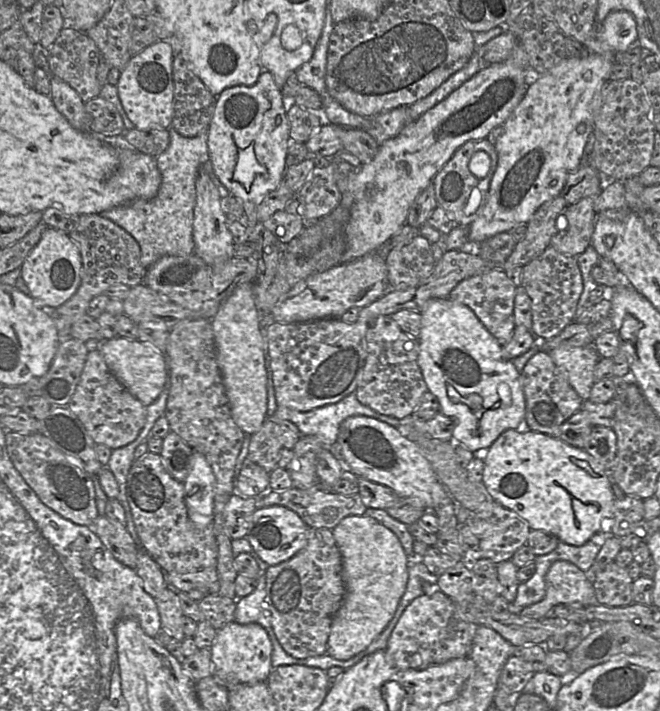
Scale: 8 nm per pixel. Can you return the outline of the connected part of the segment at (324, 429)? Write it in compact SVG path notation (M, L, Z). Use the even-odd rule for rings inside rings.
M355 392L336 403L324 405L307 412L283 406L277 407L272 416L294 423L302 435L313 435L325 445L336 445L341 423L346 418L355 415L363 415L385 422L409 437L409 433L405 432L410 429L410 426L406 424L409 417L397 419L380 414L359 402Z

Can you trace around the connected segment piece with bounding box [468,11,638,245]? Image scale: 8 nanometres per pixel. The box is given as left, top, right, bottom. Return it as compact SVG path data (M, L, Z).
M612 11L602 22L599 33L600 42L611 51L589 52L586 57L566 58L528 86L524 97L503 124L504 133L494 143L498 155L497 167L484 207L468 226L468 237L472 244L480 244L498 233L509 232L520 224L527 224L543 203L561 194L569 175L584 163L584 149L602 105L602 89L610 81L609 74L615 63L615 53L634 46L637 39L634 17L627 11Z

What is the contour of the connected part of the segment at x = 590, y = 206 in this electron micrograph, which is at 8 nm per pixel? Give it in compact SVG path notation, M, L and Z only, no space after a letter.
M585 197L564 209L562 214L567 220L567 227L553 235L551 247L574 257L585 251L591 244L595 227L595 199L596 197Z

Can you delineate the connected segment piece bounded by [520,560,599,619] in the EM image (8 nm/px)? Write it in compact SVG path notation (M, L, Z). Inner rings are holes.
M557 560L546 574L546 595L534 604L525 607L520 615L532 619L544 618L558 604L599 604L593 583L585 572L572 562Z

